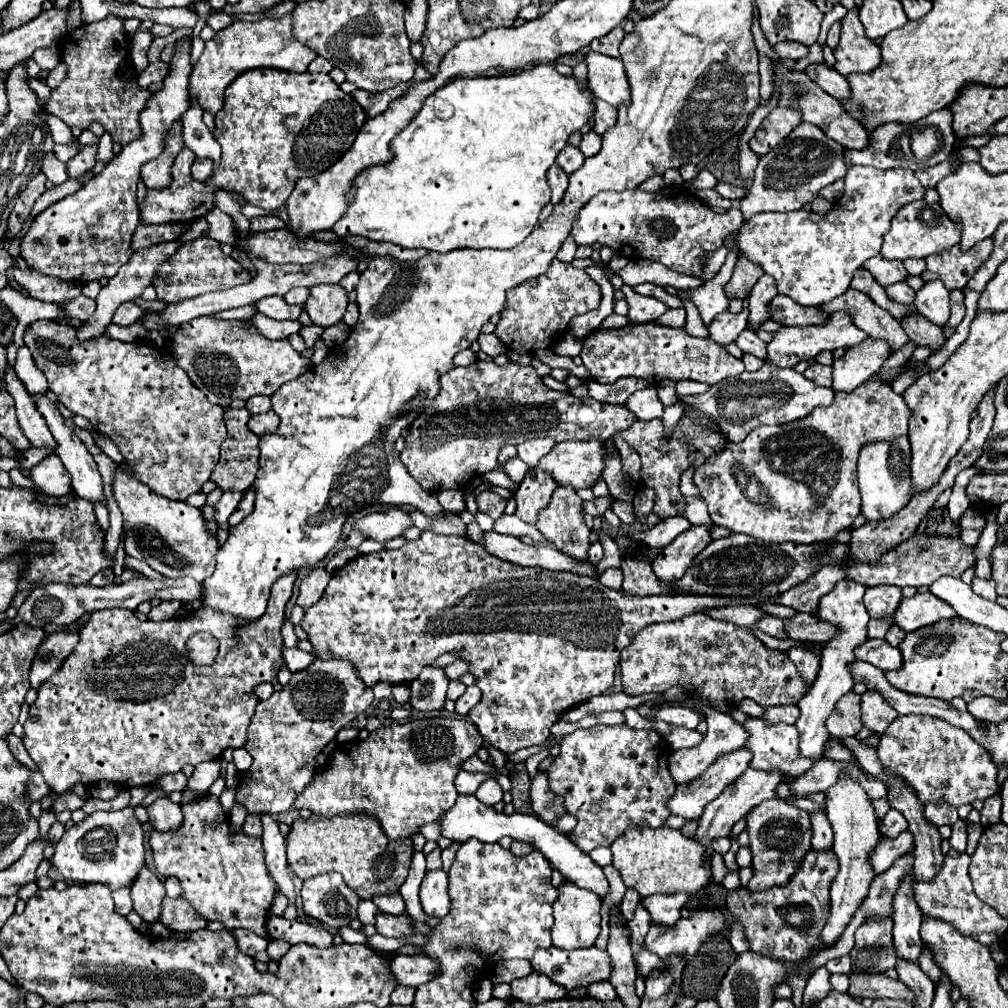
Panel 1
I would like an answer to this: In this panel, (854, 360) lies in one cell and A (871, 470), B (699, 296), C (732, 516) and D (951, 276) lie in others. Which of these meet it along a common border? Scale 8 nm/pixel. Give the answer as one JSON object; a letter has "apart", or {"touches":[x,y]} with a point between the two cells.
{"A":"apart","B":"apart","C":{"touches":[855,387]},"D":"apart"}

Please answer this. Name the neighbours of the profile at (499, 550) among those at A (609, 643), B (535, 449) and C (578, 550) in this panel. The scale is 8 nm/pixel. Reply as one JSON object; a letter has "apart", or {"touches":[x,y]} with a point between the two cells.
{"A":{"touches":[532,566]},"B":"apart","C":{"touches":[565,553]}}

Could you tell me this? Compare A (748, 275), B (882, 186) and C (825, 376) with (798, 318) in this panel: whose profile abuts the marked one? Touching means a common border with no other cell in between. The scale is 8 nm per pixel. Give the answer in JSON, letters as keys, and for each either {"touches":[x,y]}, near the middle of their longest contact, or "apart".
{"A":"apart","B":{"touches":[797,302]},"C":"apart"}

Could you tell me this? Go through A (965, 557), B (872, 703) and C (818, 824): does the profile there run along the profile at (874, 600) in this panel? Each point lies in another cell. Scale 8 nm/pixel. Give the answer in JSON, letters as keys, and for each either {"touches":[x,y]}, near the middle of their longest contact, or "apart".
{"A":{"touches":[885,584]},"B":"apart","C":"apart"}

